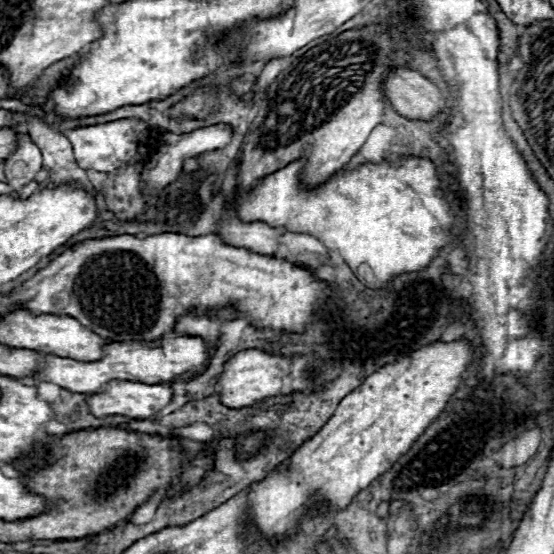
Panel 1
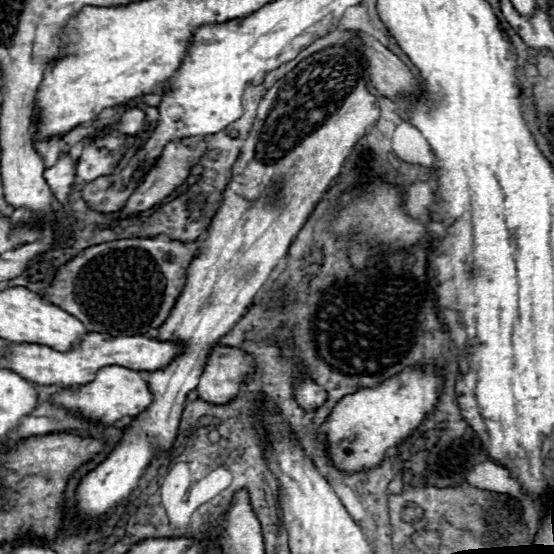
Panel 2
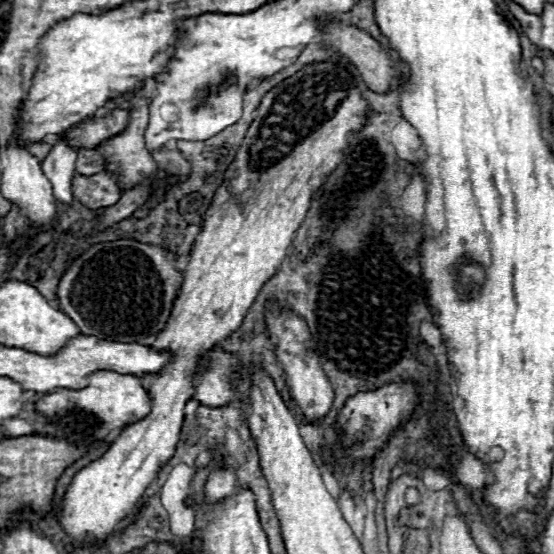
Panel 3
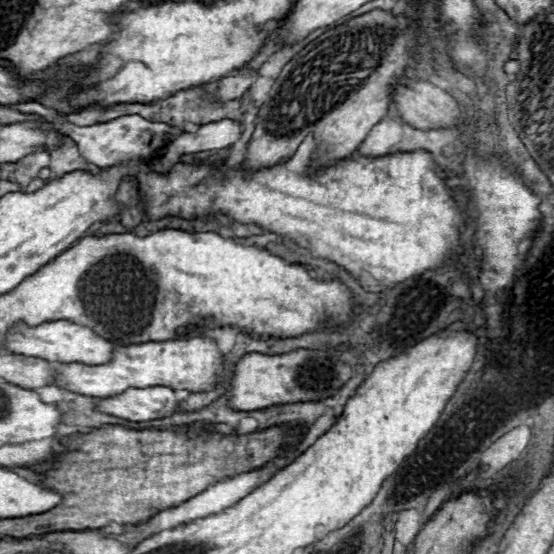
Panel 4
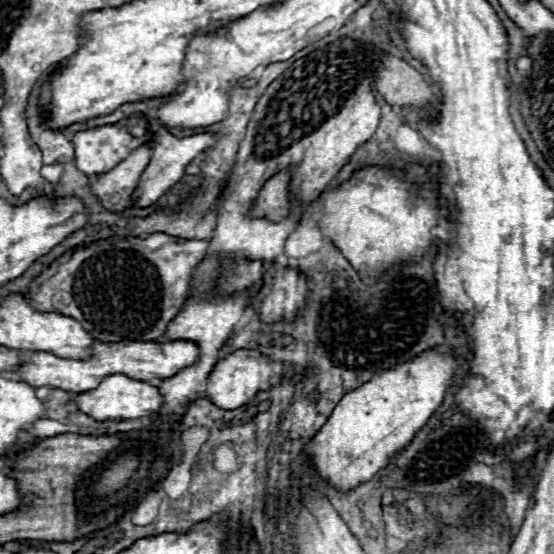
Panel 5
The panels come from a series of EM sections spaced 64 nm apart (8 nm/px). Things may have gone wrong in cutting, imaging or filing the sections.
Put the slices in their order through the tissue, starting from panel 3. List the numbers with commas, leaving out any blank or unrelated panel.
3, 2, 5, 1, 4

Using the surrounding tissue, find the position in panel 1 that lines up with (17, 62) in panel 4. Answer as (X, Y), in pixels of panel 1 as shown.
(17, 61)

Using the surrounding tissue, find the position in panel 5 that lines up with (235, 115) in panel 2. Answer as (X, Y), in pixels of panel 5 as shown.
(230, 115)

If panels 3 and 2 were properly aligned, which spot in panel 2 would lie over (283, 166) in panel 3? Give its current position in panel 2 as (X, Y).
(286, 166)

